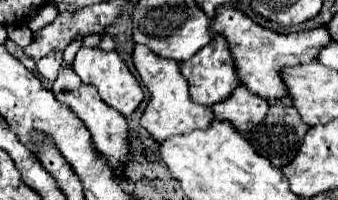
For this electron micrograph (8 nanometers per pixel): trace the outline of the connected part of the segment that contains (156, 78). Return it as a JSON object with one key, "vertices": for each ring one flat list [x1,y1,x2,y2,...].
{"vertices":[[137,44,133,50,133,62,135,68,143,80,143,86,149,90,149,104,141,116,141,126,157,140,167,140,171,136,177,134,189,134,193,130,203,130,209,128,209,124,213,122,213,110,209,106,201,106,189,100,189,92,187,92,187,80,183,78,183,74,179,72,179,62,177,60,169,60,169,58,161,58,157,54,153,54,147,46]]}

